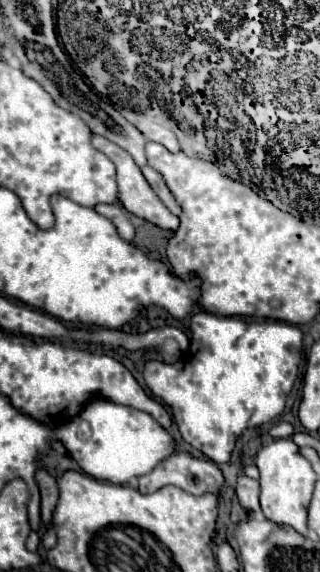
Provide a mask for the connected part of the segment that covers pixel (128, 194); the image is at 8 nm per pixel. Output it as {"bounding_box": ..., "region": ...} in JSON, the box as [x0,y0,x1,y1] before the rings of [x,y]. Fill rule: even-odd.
{"bounding_box":[93,139,179,231],"region":[[[93,139],[93,147],[103,151],[117,167],[117,185],[119,185],[119,201],[123,207],[151,223],[155,223],[161,229],[171,229],[175,231],[179,227],[179,219],[157,199],[149,183],[145,183],[145,177],[141,175],[141,169],[129,157],[123,149],[119,147],[103,147],[103,141]]]}

